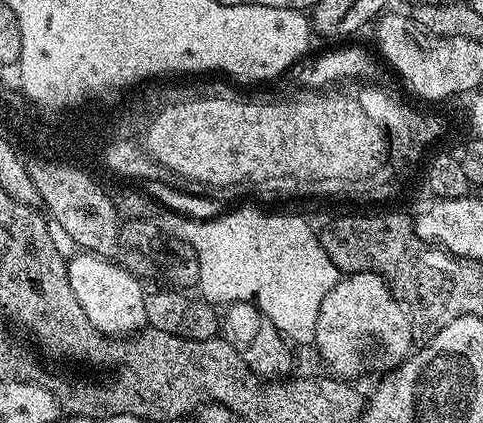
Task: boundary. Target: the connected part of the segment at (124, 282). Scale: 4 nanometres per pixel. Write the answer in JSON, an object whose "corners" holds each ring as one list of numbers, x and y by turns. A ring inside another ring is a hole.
{"corners":[[76,253,67,259,69,289,77,296,85,317,93,321,100,335,131,337,148,326,145,317,145,287,135,275,130,275,118,262,102,255]]}

